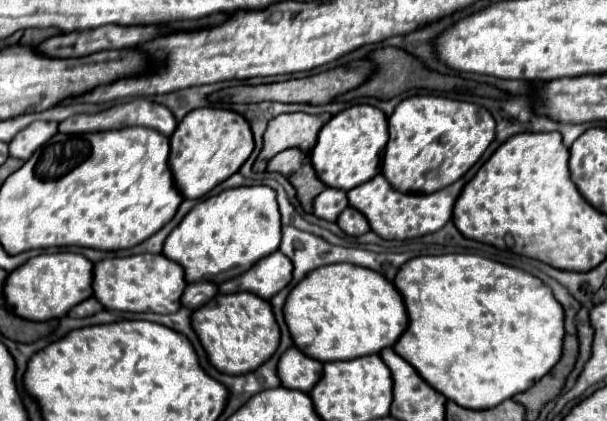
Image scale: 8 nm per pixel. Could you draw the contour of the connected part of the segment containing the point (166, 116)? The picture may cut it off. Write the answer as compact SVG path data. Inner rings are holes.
M137 98L125 104L117 104L99 114L77 114L59 124L63 134L83 134L83 132L101 132L127 126L145 126L153 128L165 136L171 136L177 128L177 122L169 108Z

